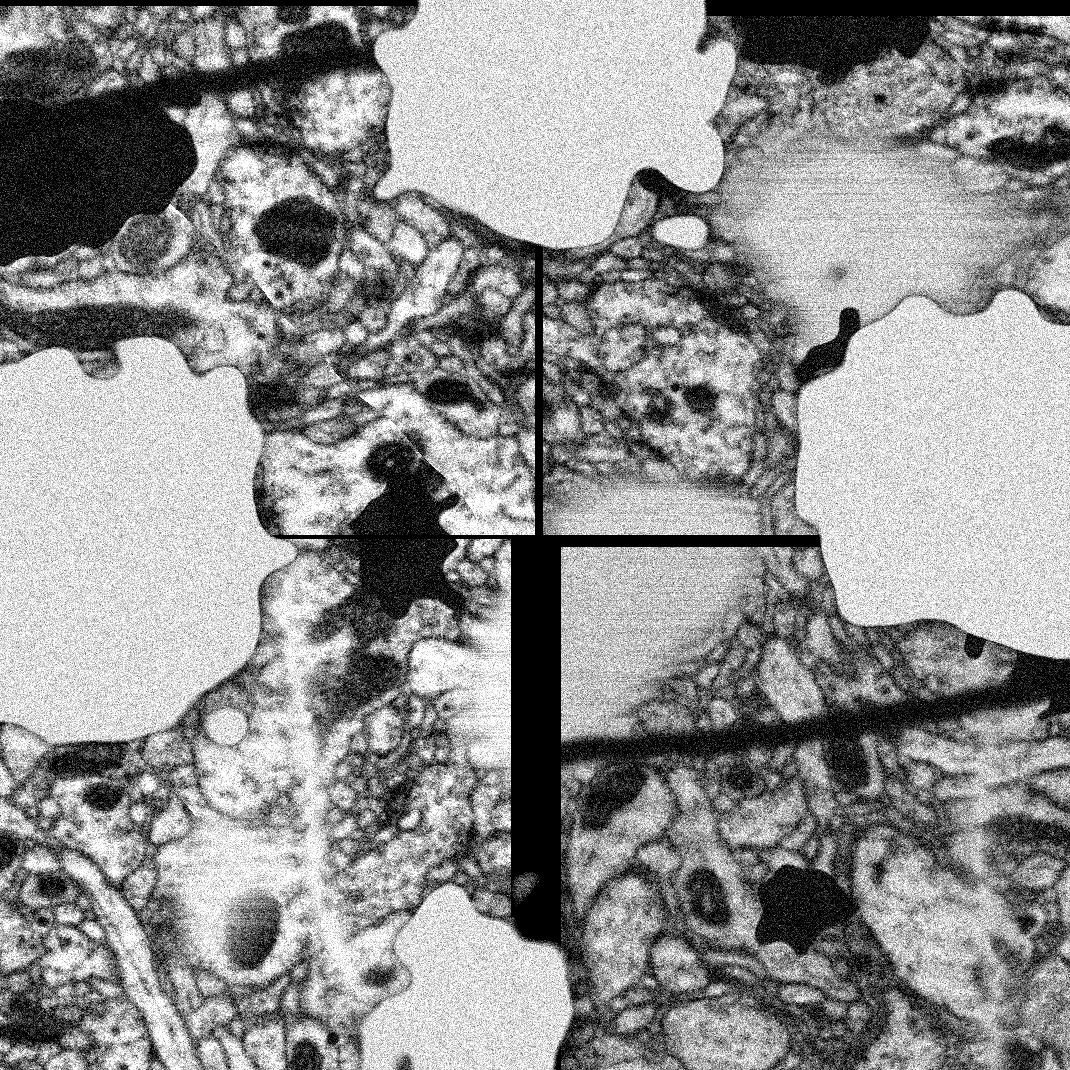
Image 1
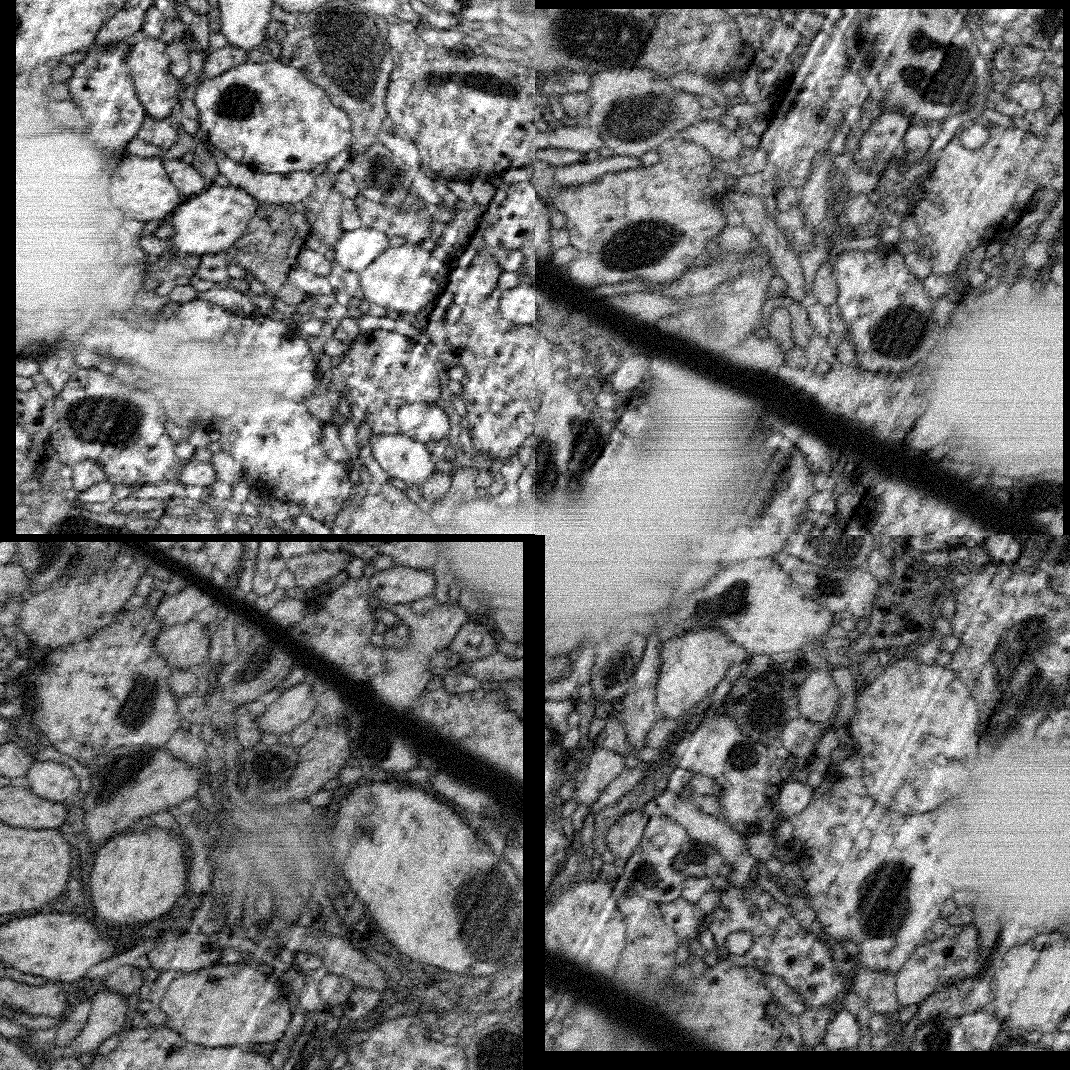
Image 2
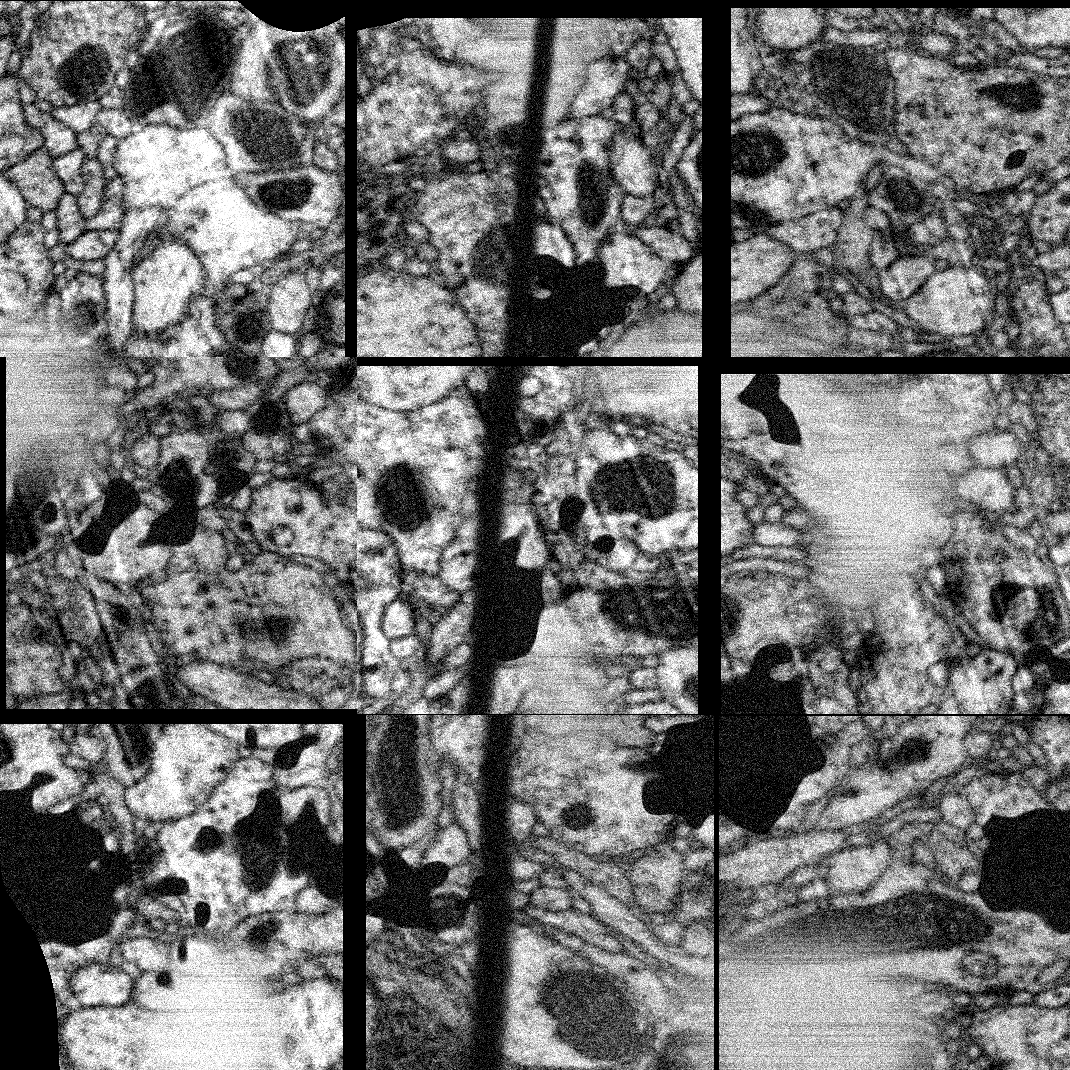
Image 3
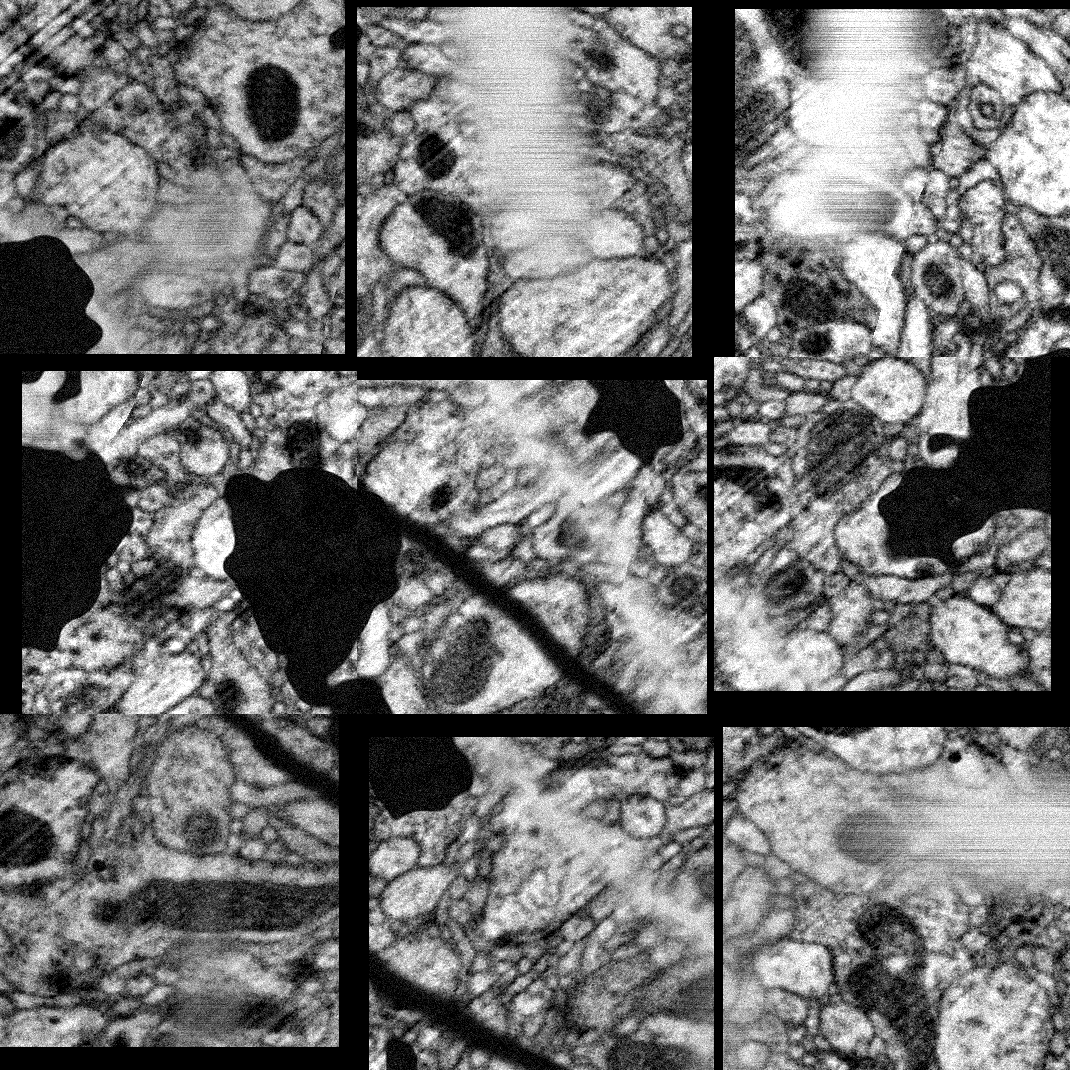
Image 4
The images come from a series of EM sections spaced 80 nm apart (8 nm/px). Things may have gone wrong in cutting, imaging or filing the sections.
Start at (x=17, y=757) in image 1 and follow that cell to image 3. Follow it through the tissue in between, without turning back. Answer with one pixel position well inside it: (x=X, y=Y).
(x=167, y=278)

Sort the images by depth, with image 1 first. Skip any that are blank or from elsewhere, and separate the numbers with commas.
1, 4, 2, 3

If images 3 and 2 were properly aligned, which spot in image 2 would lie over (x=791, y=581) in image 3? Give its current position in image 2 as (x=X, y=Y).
(x=211, y=525)

